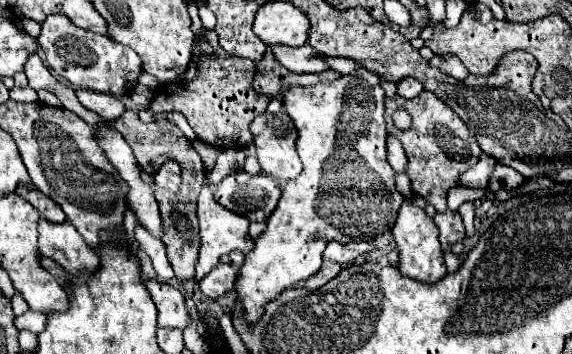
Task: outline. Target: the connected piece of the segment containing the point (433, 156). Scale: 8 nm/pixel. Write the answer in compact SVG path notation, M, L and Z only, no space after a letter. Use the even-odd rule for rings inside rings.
M424 90L420 92L416 98L400 98L400 94L396 94L394 98L386 98L384 100L384 120L386 120L386 128L388 134L396 136L408 156L408 178L412 182L412 190L416 194L420 194L428 204L432 204L438 212L448 210L446 206L446 192L452 186L458 186L458 176L464 174L464 170L472 168L478 160L480 160L480 146L472 134L472 130L468 130L468 126L452 112L452 108L446 106L446 102L442 102L440 98L436 98L436 94ZM396 108L406 108L412 116L412 126L408 130L400 130L394 126L392 114L396 112Z

